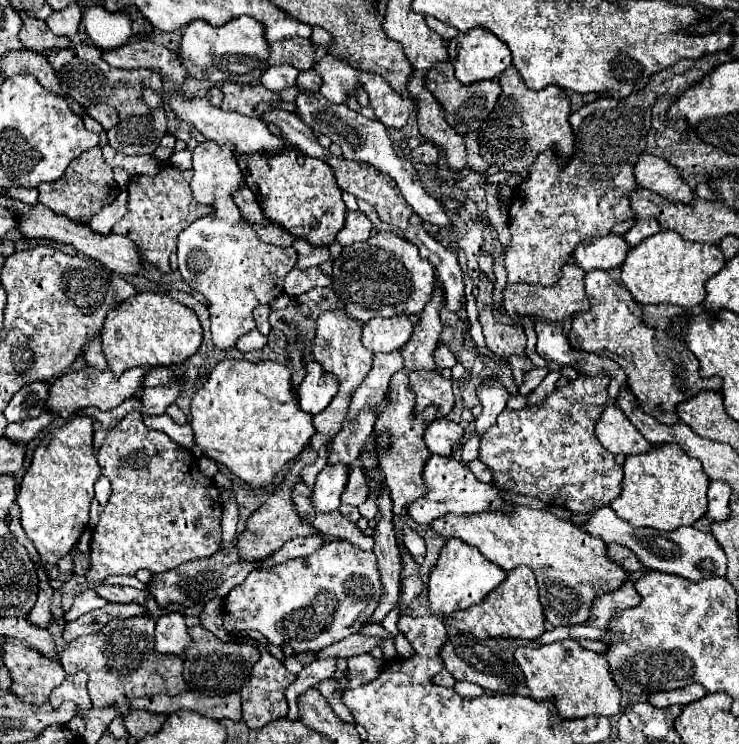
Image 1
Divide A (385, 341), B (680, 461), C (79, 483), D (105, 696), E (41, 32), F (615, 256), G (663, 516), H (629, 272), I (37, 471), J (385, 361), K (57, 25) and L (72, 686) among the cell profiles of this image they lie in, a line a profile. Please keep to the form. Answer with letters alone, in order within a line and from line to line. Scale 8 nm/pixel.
A
B G
C I
D
E
F
H
J
K
L

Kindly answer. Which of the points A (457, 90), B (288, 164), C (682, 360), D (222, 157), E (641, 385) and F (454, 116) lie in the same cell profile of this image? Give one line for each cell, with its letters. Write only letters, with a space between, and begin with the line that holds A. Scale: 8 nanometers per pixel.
A F
B
C E
D

